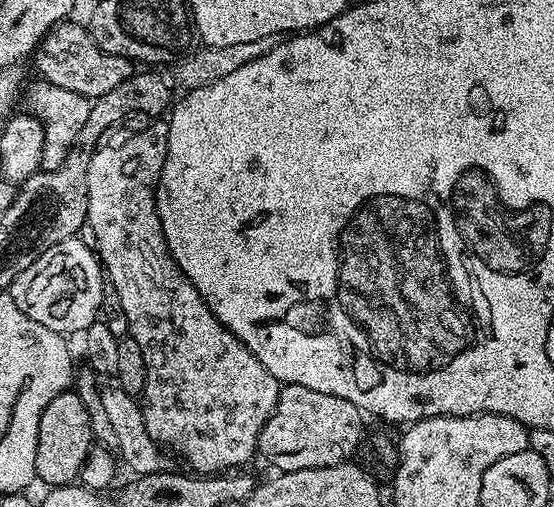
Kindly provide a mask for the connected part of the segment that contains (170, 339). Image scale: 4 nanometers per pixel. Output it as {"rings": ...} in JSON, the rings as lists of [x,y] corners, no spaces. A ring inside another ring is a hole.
{"rings":[[[152,120],[149,122],[152,122],[149,126],[144,126],[141,130],[134,131],[129,138],[122,139],[117,146],[101,145],[96,153],[93,154],[90,160],[88,175],[86,176],[86,188],[88,189],[88,221],[86,226],[89,231],[92,229],[92,234],[96,237],[94,250],[100,259],[100,265],[106,275],[106,280],[110,284],[114,284],[118,300],[121,301],[122,312],[125,313],[126,320],[128,321],[128,334],[136,341],[138,348],[142,352],[144,388],[139,404],[142,420],[146,424],[146,432],[150,432],[150,436],[157,444],[176,446],[177,450],[182,452],[185,460],[193,466],[191,469],[197,475],[212,476],[217,473],[216,468],[222,464],[230,464],[232,466],[229,467],[240,468],[243,467],[240,465],[248,461],[252,454],[254,456],[257,453],[260,445],[260,432],[278,404],[282,383],[274,376],[270,376],[270,372],[266,370],[262,360],[258,360],[258,356],[254,356],[254,352],[250,352],[250,348],[246,348],[246,344],[240,342],[234,332],[227,330],[216,319],[214,312],[210,312],[210,308],[202,300],[198,288],[194,288],[191,280],[178,268],[176,261],[172,259],[172,253],[168,250],[166,236],[162,232],[162,224],[158,220],[158,212],[156,211],[156,186],[160,182],[160,173],[164,167],[166,152],[168,151],[168,124],[164,120]]]}

